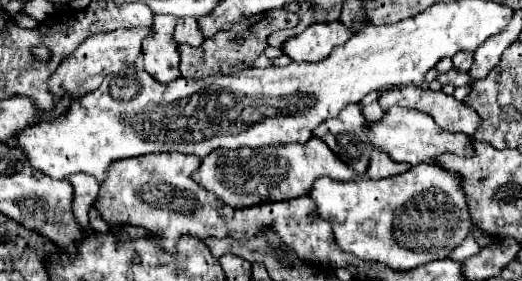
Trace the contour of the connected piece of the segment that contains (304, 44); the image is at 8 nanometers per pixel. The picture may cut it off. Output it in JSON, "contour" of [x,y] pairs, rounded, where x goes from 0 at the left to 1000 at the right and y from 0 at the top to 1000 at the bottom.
{"contour":[[[653,75],[600,82],[577,125],[554,139],[542,160],[542,181],[561,217],[607,224],[630,203],[638,167],[657,160],[672,125],[672,103],[665,103],[665,89],[653,89]]]}

